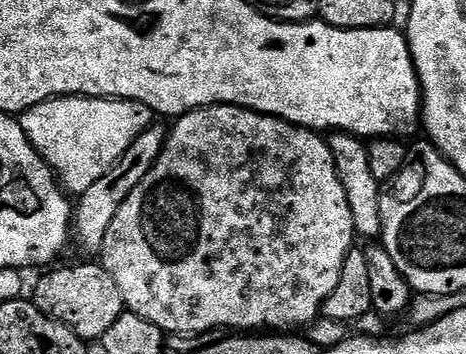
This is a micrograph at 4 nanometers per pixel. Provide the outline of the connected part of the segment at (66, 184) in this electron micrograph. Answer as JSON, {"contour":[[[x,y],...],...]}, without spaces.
{"contour":[[[50,98],[26,110],[21,121],[25,136],[29,136],[33,148],[55,171],[59,185],[68,195],[78,196],[93,188],[93,184],[97,184],[97,180],[101,180],[101,176],[105,176],[121,156],[125,156],[133,142],[152,125],[153,115],[151,109],[140,102],[113,98]]]}

